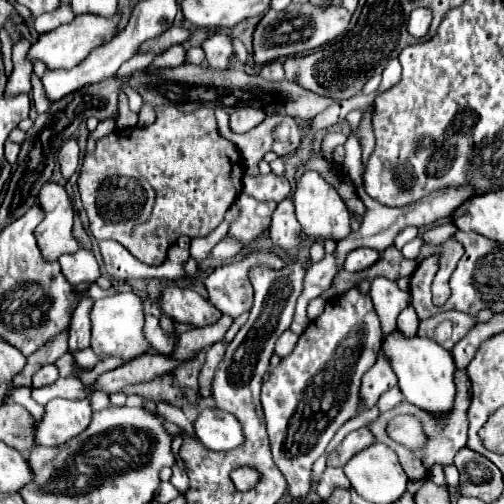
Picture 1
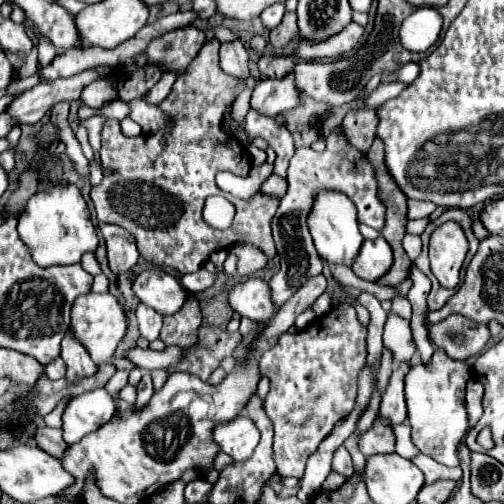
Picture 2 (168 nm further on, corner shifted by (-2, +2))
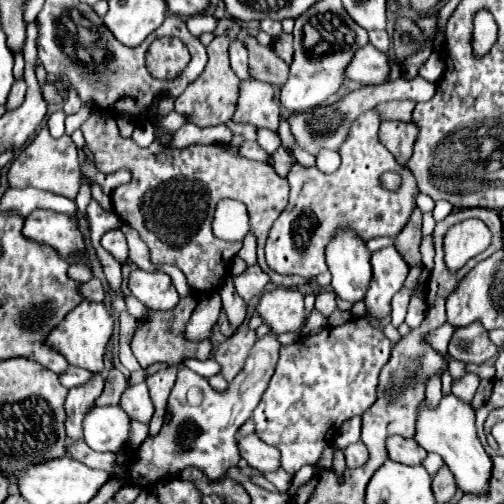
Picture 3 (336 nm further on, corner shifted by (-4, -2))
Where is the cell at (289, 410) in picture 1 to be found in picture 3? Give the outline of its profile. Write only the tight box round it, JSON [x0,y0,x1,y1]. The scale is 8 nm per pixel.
[252,318,392,476]

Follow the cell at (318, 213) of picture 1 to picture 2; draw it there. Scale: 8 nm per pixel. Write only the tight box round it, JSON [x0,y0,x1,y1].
[308,190,364,266]

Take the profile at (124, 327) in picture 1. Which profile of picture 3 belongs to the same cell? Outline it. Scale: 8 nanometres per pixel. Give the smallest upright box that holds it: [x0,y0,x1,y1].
[46,302,112,372]

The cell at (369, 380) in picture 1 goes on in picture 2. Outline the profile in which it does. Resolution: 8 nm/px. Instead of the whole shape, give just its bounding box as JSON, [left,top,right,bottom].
[384,314,416,362]

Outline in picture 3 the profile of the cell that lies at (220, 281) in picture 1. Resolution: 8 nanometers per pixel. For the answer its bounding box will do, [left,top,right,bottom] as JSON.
[256,288,306,332]

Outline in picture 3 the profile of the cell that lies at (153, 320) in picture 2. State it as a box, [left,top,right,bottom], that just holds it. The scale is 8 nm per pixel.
[124,294,146,320]

